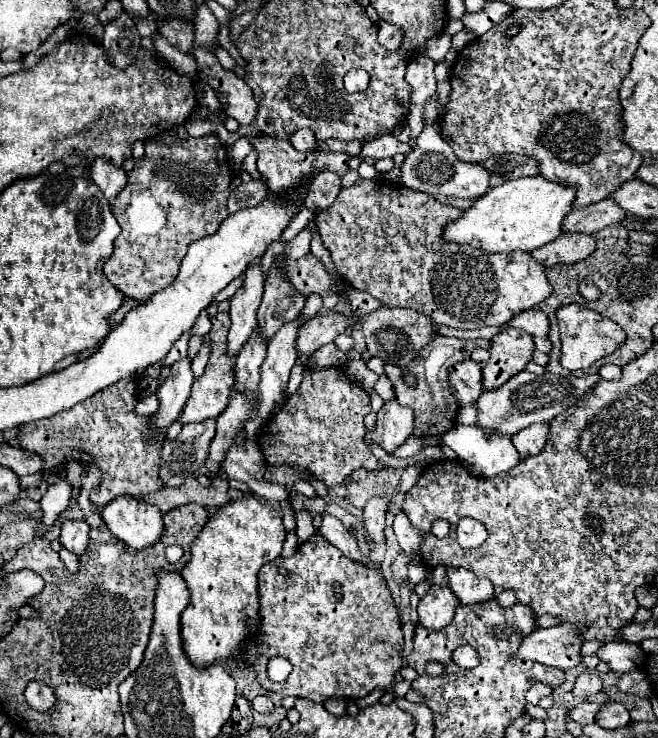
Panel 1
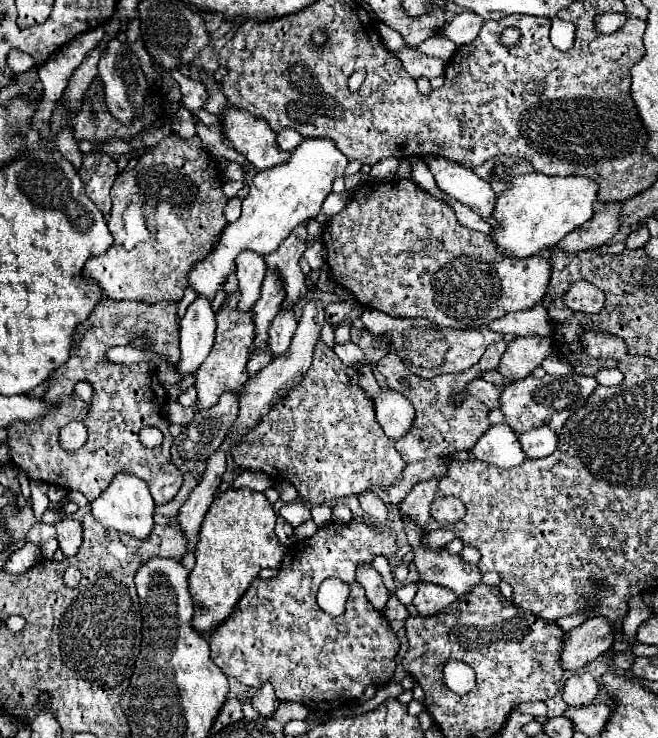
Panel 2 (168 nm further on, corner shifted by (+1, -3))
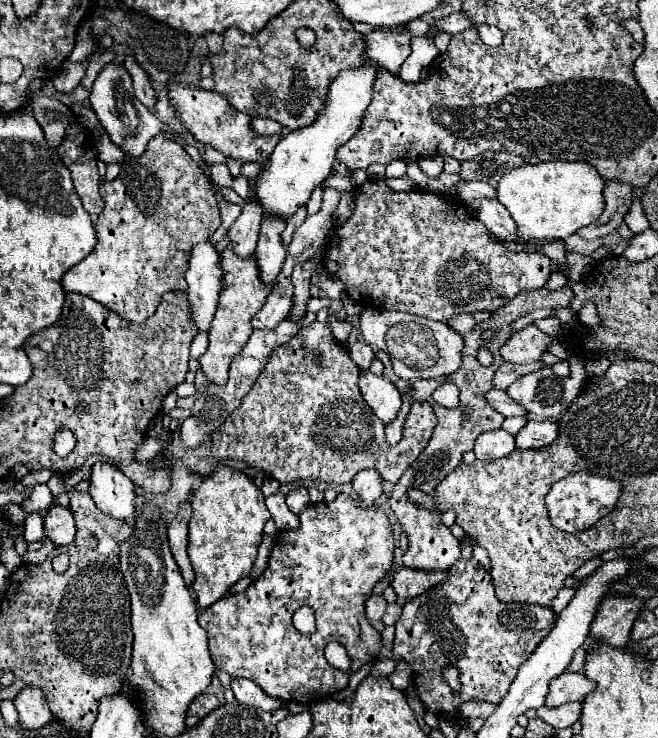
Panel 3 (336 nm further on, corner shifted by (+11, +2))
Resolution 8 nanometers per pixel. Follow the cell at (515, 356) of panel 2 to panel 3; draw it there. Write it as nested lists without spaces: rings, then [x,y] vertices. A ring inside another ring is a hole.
[[[525,327],[517,331],[503,347],[501,357],[509,363],[533,363],[539,361],[541,355],[547,351],[551,337],[537,327]]]

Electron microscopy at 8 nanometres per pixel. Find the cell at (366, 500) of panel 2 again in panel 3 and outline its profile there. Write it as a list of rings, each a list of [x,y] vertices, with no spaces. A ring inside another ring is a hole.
[[[377,469],[359,471],[353,479],[353,489],[359,493],[365,505],[373,505],[373,501],[383,493],[383,477],[377,473]]]

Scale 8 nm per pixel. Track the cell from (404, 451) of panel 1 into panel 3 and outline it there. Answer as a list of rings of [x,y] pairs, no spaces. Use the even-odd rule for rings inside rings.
[[[311,325],[303,341],[291,341],[289,351],[273,351],[263,375],[253,383],[251,391],[243,397],[241,405],[225,419],[225,423],[211,433],[211,453],[217,461],[241,461],[249,467],[263,469],[267,475],[285,483],[309,485],[315,479],[323,483],[351,483],[363,469],[379,469],[385,481],[397,483],[409,467],[409,457],[397,455],[397,449],[385,441],[385,423],[363,401],[357,387],[359,367],[349,357],[347,349],[331,337],[327,325]],[[319,353],[321,365],[309,357]]]

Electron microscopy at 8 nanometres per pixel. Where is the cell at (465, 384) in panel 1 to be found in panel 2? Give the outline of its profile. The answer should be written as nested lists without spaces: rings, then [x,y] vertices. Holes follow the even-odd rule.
[[[473,378],[469,384],[467,384],[467,394],[475,396],[479,402],[483,402],[489,410],[497,408],[499,406],[499,390],[497,386],[493,386],[491,382],[485,382],[483,378]]]

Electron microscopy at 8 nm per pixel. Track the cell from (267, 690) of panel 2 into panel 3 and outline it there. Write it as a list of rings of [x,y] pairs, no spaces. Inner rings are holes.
[[[233,679],[231,691],[239,703],[247,703],[247,705],[259,707],[263,711],[275,711],[275,709],[285,707],[283,701],[269,697],[267,693],[263,693],[263,689],[257,683],[253,683],[249,679]]]

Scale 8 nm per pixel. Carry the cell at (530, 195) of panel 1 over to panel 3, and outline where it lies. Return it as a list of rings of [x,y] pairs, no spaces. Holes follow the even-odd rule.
[[[545,161],[523,165],[503,175],[497,199],[517,221],[519,239],[565,239],[599,219],[605,209],[605,181],[585,161]]]

